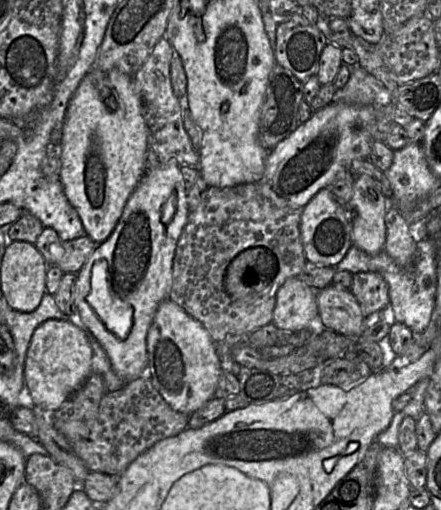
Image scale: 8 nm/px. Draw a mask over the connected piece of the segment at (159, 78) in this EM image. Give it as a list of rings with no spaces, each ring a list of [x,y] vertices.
[[[163,37],[134,75],[134,84],[141,104],[142,115],[148,129],[148,147],[156,154],[160,164],[197,166],[200,153],[194,149],[183,123],[180,99],[174,94],[171,84],[171,59],[174,49],[170,41]]]

